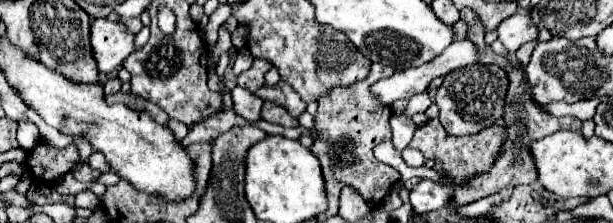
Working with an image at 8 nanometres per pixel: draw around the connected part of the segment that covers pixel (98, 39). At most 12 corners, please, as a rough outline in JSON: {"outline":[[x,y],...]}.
{"outline":[[92,20],[98,72],[114,72],[134,50],[122,22]]}

